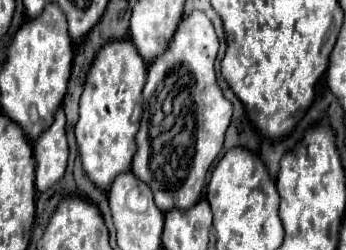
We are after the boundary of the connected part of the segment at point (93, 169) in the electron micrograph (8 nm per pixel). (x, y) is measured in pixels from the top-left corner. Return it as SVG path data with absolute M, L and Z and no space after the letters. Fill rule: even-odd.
M129 39L105 43L89 69L79 101L79 121L75 125L79 155L85 175L99 187L109 189L113 177L131 167L135 151L135 133L141 119L141 91L147 77L147 65L137 55Z

